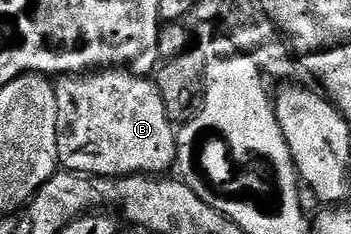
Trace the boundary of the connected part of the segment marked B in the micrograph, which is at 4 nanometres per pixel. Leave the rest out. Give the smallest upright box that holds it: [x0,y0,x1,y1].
[55,72,177,176]

